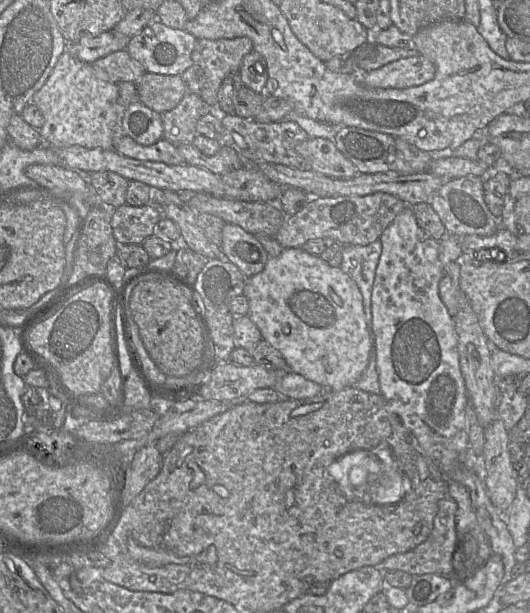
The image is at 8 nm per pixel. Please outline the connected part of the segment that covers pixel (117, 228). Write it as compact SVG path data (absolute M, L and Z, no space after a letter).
M124 203L112 210L113 236L119 244L142 245L146 238L155 234L156 225L162 216L154 203L142 206Z

